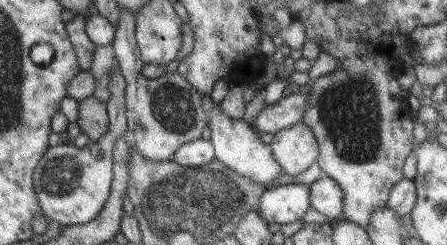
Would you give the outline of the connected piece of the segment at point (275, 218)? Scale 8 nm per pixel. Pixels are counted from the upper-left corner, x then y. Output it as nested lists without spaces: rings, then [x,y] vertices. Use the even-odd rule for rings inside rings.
[[[292,183],[265,190],[261,196],[259,211],[263,219],[281,225],[303,220],[311,203],[310,186]]]

